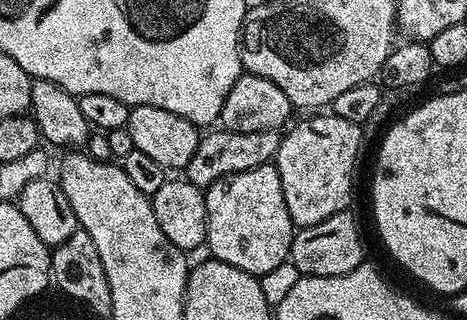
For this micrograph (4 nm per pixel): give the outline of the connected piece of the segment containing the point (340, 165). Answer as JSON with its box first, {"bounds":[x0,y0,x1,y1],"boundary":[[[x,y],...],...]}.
{"bounds":[274,113,361,229],"boundary":[[[331,113],[313,115],[316,115],[313,119],[293,122],[281,134],[274,160],[282,177],[282,197],[286,197],[286,209],[290,209],[296,229],[318,225],[318,221],[326,221],[326,217],[334,217],[334,213],[353,206],[352,178],[356,175],[356,158],[360,155],[361,124],[342,121],[342,117]]]}

